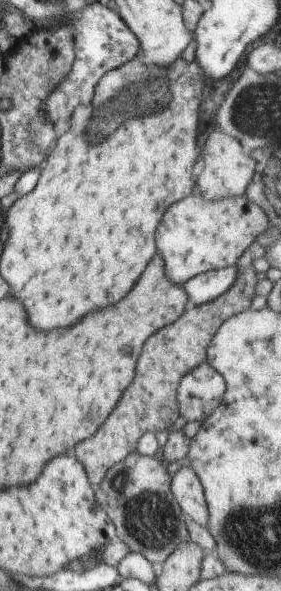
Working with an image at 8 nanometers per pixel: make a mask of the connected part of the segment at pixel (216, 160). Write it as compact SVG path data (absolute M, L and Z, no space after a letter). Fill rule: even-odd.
M224 130L212 131L202 149L202 159L204 159L204 171L198 177L198 187L204 195L204 199L214 201L244 195L248 184L254 177L257 163L251 154L242 147L238 139Z

